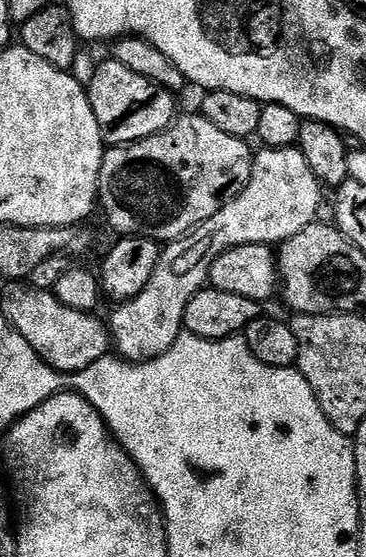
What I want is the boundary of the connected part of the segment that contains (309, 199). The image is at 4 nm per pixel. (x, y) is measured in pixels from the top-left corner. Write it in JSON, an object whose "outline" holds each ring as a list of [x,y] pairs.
{"outline":[[[297,146],[292,147],[262,147],[254,156],[252,177],[244,190],[232,200],[223,205],[218,212],[199,227],[175,239],[162,247],[160,261],[156,261],[156,273],[152,273],[152,281],[144,285],[135,299],[128,299],[117,304],[118,307],[108,318],[109,333],[112,347],[121,358],[132,363],[143,363],[146,359],[160,357],[178,339],[184,331],[184,313],[188,309],[188,301],[197,291],[201,291],[210,281],[210,270],[216,257],[223,255],[228,249],[240,245],[281,245],[290,239],[300,229],[319,218],[318,206],[322,203],[323,184],[318,182],[312,173],[308,161],[304,161],[304,153]]]}

